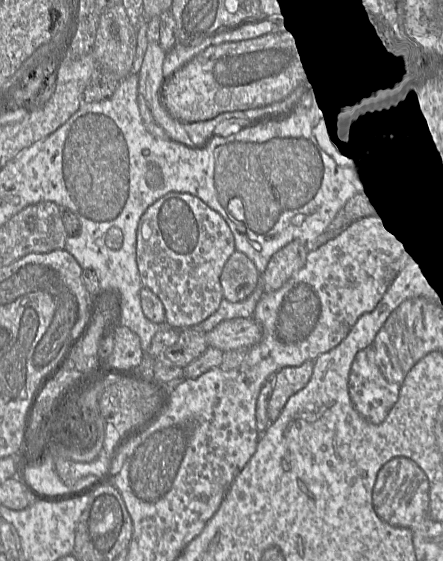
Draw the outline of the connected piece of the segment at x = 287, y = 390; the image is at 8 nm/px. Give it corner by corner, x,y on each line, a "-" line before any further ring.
307,362
299,367
283,369
269,379
273,388
267,408
269,425
278,419
289,398
305,387
312,370
313,362

